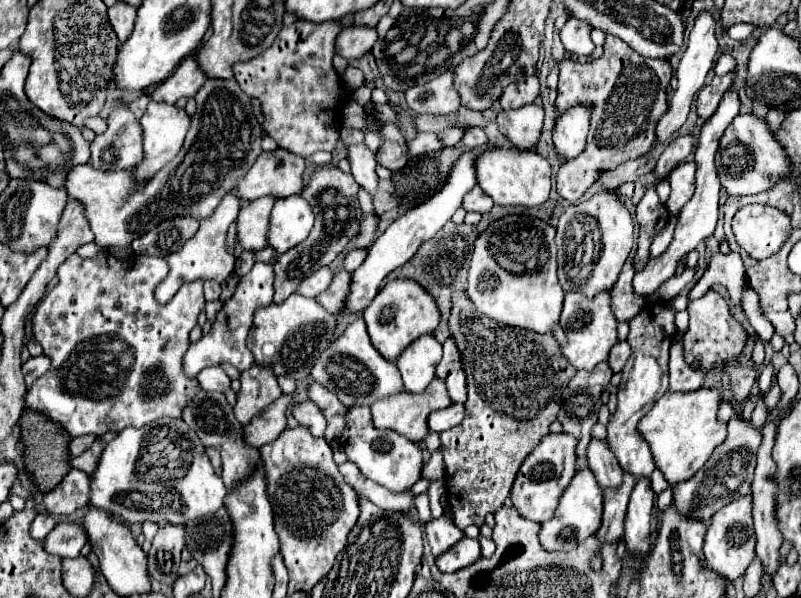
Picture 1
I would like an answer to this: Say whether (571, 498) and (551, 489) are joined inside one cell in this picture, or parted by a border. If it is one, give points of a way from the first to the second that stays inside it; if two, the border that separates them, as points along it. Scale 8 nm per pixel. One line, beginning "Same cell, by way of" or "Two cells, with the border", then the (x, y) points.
Two cells, with the border (540, 525), (553, 518), (555, 510), (559, 505), (561, 494), (569, 485), (569, 482), (571, 482), (573, 476), (575, 476), (578, 468)

